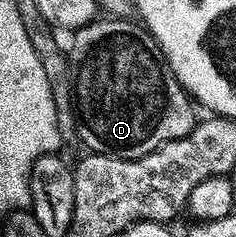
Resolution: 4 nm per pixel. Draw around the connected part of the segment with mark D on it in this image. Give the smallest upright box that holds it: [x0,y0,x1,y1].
[68,19,196,159]

